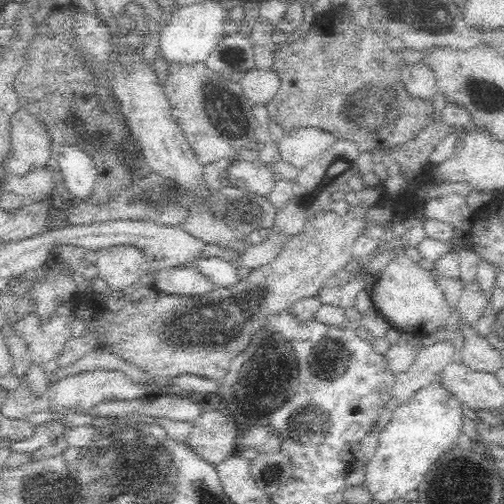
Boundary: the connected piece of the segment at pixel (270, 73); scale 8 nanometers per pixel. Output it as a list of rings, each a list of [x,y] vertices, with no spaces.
[[[253,68],[239,81],[243,95],[256,105],[266,105],[275,97],[281,86],[281,78],[274,68]]]

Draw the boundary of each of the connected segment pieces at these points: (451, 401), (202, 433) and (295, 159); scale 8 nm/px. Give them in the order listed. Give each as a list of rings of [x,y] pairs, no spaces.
[[[434,380],[430,386],[416,392],[410,400],[392,406],[393,413],[379,434],[375,453],[364,470],[366,490],[380,503],[396,502],[410,490],[417,490],[434,462],[458,443],[464,426],[464,404],[446,390],[440,380]]]
[[[219,410],[204,411],[192,422],[186,444],[215,467],[238,453],[237,437],[240,433],[239,426],[230,421],[227,414]]]
[[[294,127],[283,130],[279,151],[281,160],[290,162],[298,170],[326,152],[334,144],[335,136],[323,128]]]

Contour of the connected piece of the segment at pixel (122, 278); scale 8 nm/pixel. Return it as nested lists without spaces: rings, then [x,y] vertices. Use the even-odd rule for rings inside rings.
[[[134,246],[100,248],[96,254],[97,278],[106,281],[113,294],[138,283],[150,270],[144,254]]]

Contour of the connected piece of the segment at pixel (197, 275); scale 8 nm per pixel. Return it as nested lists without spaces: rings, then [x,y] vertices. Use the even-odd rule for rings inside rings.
[[[194,266],[166,268],[157,273],[156,291],[167,295],[206,296],[213,287],[212,281],[206,279]]]

